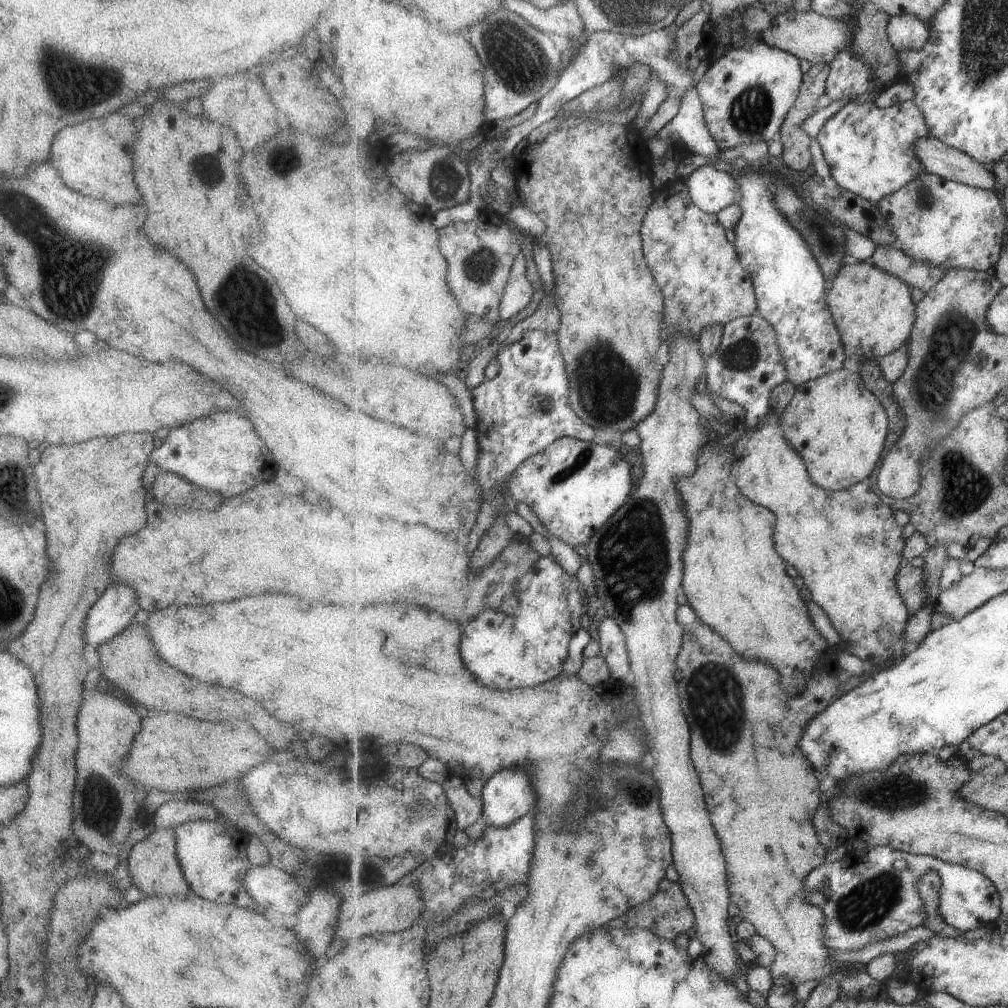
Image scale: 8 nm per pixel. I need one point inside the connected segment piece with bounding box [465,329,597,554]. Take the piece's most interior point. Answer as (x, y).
(526, 407)

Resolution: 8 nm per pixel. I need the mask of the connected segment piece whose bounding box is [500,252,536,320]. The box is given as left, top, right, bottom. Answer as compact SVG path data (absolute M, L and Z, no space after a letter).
M521 254L515 258L514 269L511 270L507 291L501 304L501 316L504 319L511 319L517 312L529 306L535 294L535 285L527 276L527 258Z

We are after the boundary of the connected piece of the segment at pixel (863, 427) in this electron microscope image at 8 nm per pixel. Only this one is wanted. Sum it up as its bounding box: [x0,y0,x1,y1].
[779,368,890,490]

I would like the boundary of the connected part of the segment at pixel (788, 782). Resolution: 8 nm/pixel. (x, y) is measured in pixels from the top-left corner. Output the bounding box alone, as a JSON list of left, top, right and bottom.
[678,623,893,1002]

